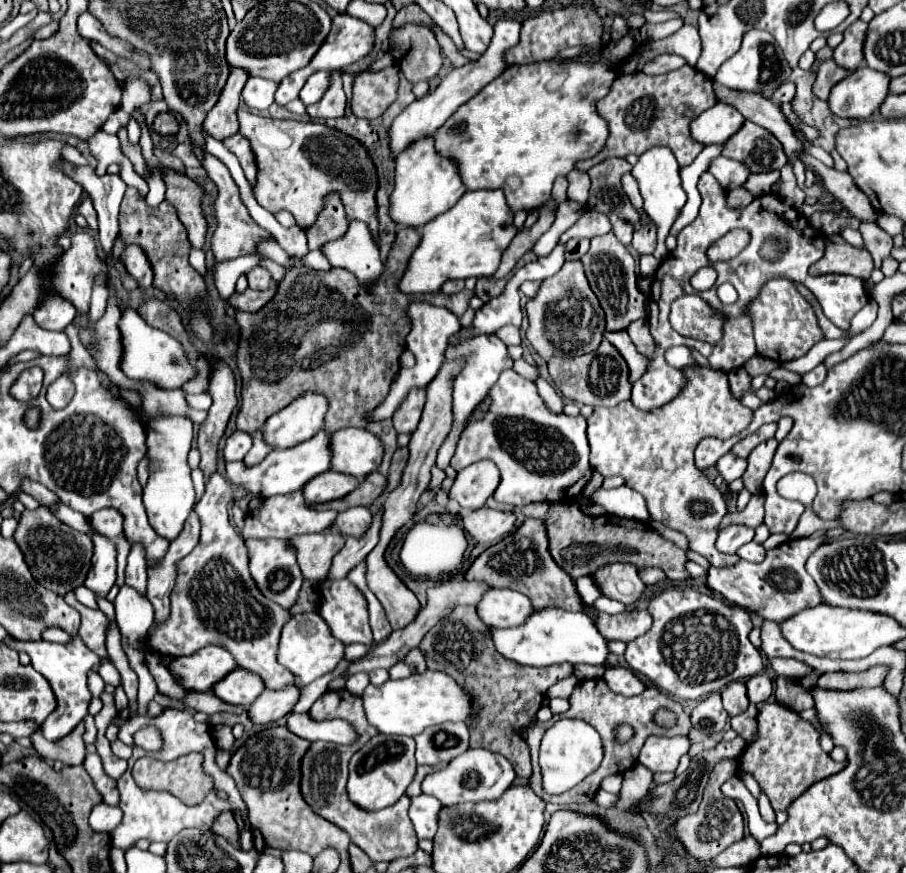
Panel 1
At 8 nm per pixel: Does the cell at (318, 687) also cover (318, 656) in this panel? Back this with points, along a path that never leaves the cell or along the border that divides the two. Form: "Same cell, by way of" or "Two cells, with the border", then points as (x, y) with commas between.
Two cells, with the border (300, 689), (321, 678), (321, 676), (333, 672), (339, 665), (339, 662), (344, 659)

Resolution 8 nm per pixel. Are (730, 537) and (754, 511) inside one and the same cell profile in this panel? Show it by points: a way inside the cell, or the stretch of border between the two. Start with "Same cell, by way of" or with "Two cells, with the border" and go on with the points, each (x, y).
Two cells, with the border (718, 533), (721, 533), (726, 527), (732, 525), (745, 525), (749, 528), (754, 529)

